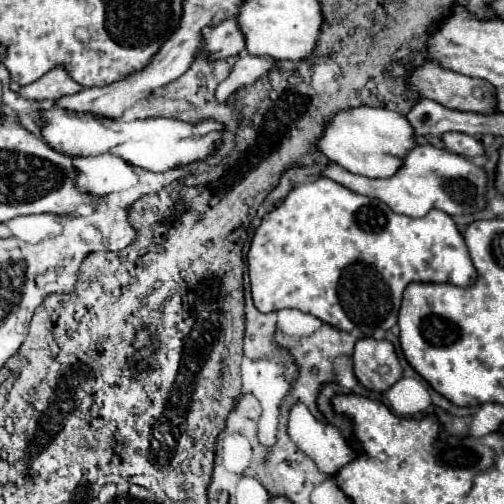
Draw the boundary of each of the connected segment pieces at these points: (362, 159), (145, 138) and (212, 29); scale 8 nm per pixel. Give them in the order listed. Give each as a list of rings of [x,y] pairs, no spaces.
[[[370,106],[338,110],[326,120],[322,136],[316,140],[316,148],[330,162],[340,164],[352,174],[368,178],[388,178],[390,174],[394,174],[402,162],[402,156],[414,146],[414,132],[402,114]]]
[[[48,108],[42,112],[42,118],[46,120],[46,124],[40,128],[40,132],[48,142],[48,146],[52,146],[58,152],[86,154],[86,156],[98,156],[110,152],[134,166],[152,172],[164,172],[182,164],[190,164],[198,158],[206,158],[208,154],[212,154],[214,144],[220,140],[222,132],[222,126],[212,120],[202,120],[200,124],[186,124],[170,118],[144,118],[144,120],[122,122],[122,120],[96,118],[90,114],[78,114],[62,108]]]
[[[228,18],[216,26],[206,26],[202,30],[200,56],[204,56],[206,60],[210,62],[224,60],[240,54],[242,50],[244,50],[244,38],[236,26],[236,18]]]

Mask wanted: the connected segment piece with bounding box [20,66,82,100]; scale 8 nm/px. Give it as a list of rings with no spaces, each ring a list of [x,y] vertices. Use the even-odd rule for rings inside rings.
[[[58,66],[50,72],[46,72],[40,80],[36,80],[28,86],[22,86],[20,94],[28,100],[58,100],[62,96],[70,96],[80,90],[82,90],[82,86],[78,82],[74,82],[66,74],[66,70],[62,70]]]

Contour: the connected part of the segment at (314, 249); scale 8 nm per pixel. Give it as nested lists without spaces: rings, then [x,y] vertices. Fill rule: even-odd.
[[[318,178],[310,184],[294,184],[280,206],[262,218],[248,250],[248,276],[252,300],[260,312],[296,308],[314,314],[334,328],[346,332],[358,328],[364,336],[372,336],[374,328],[390,330],[396,324],[402,292],[410,282],[450,282],[454,286],[470,286],[476,280],[476,270],[450,214],[438,208],[432,208],[422,218],[396,214],[376,198],[354,194],[328,178]],[[436,248],[452,250],[442,254],[438,268],[432,266]]]

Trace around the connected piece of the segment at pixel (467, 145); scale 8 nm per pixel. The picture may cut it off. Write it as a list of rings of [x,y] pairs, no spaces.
[[[444,132],[442,136],[442,144],[448,152],[454,152],[454,154],[460,154],[460,156],[480,156],[484,152],[480,140],[476,140],[474,136],[468,136],[468,134],[462,134],[462,132]]]

